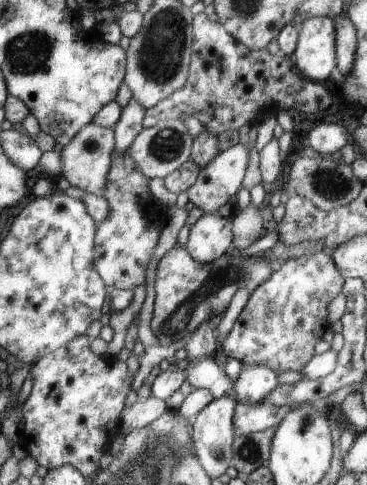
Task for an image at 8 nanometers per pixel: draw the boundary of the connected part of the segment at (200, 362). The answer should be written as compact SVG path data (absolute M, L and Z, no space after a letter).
M213 357L194 358L194 360L189 368L185 368L187 380L193 388L205 388L214 398L229 395L237 399L233 379L219 368Z

